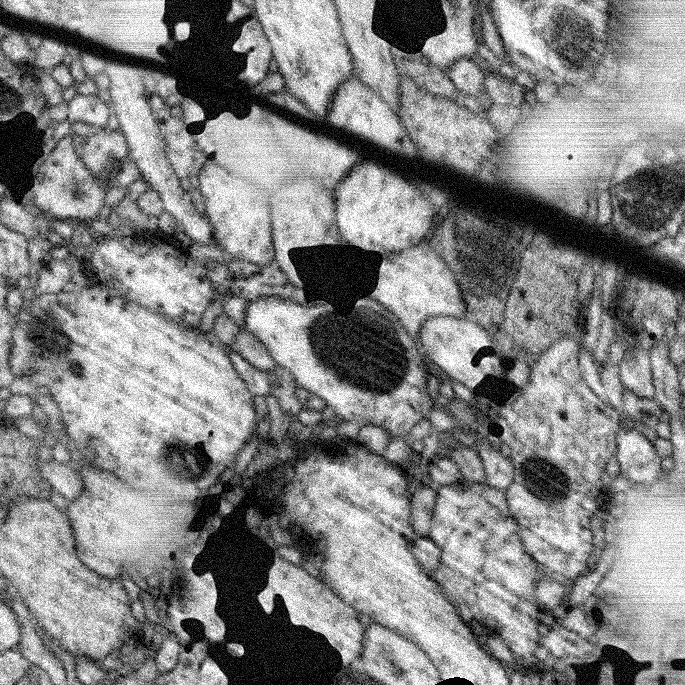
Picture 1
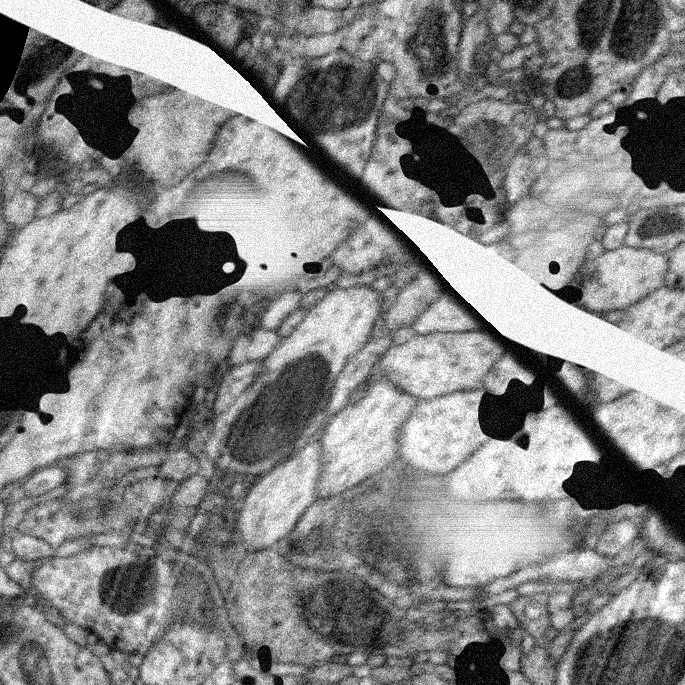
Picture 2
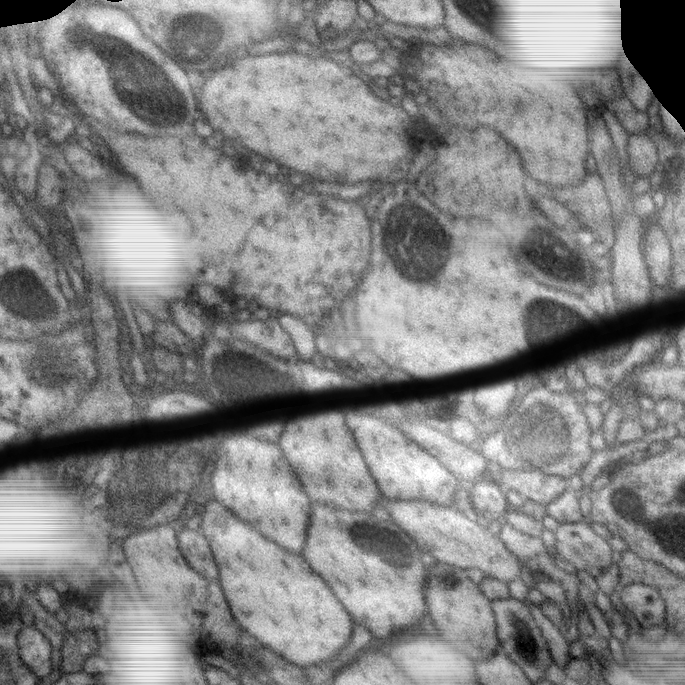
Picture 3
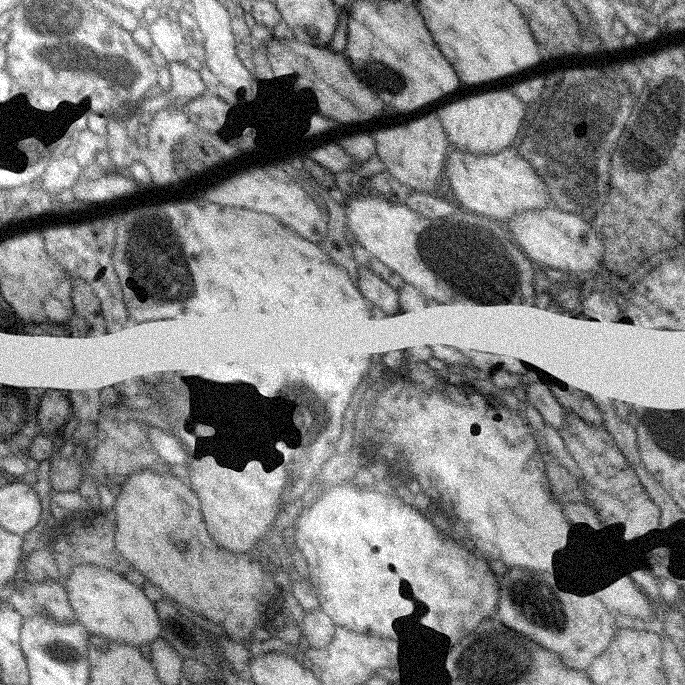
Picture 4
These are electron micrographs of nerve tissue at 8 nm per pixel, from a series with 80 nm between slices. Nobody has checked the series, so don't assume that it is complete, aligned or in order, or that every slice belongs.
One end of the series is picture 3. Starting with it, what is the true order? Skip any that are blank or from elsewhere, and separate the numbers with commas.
3, 2, 4, 1

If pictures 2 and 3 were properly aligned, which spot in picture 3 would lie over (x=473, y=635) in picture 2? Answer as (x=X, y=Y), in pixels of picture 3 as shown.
(x=79, y=579)

